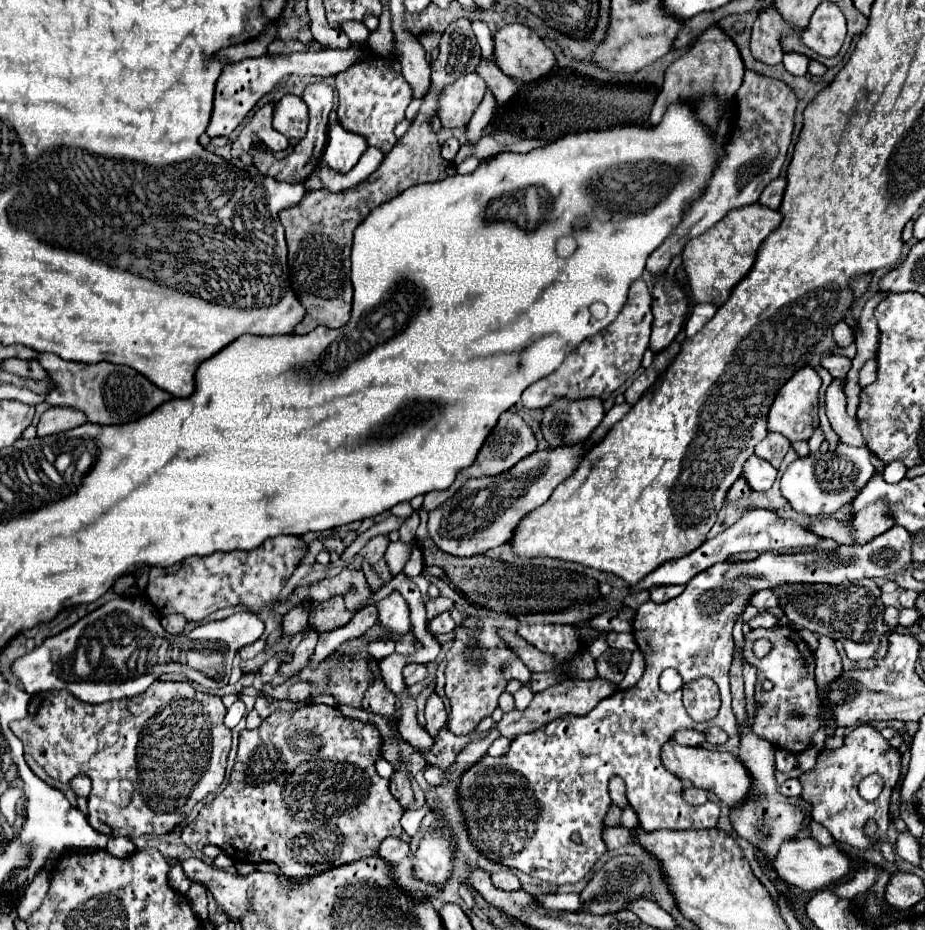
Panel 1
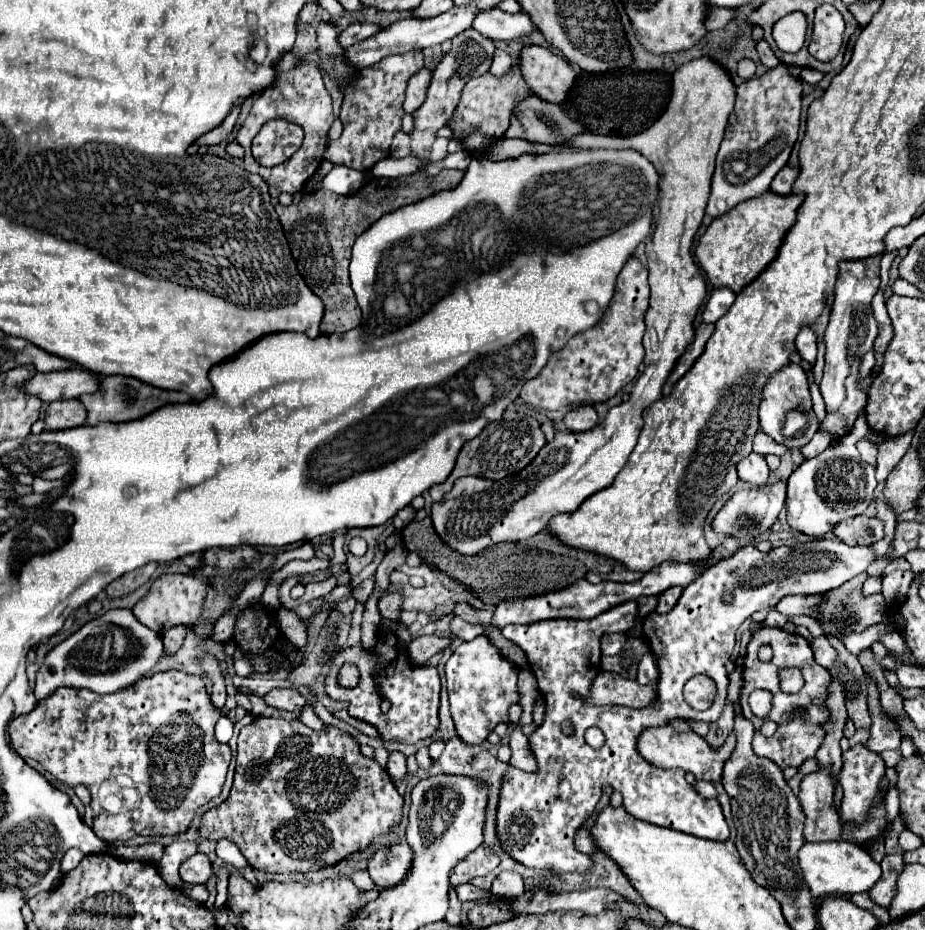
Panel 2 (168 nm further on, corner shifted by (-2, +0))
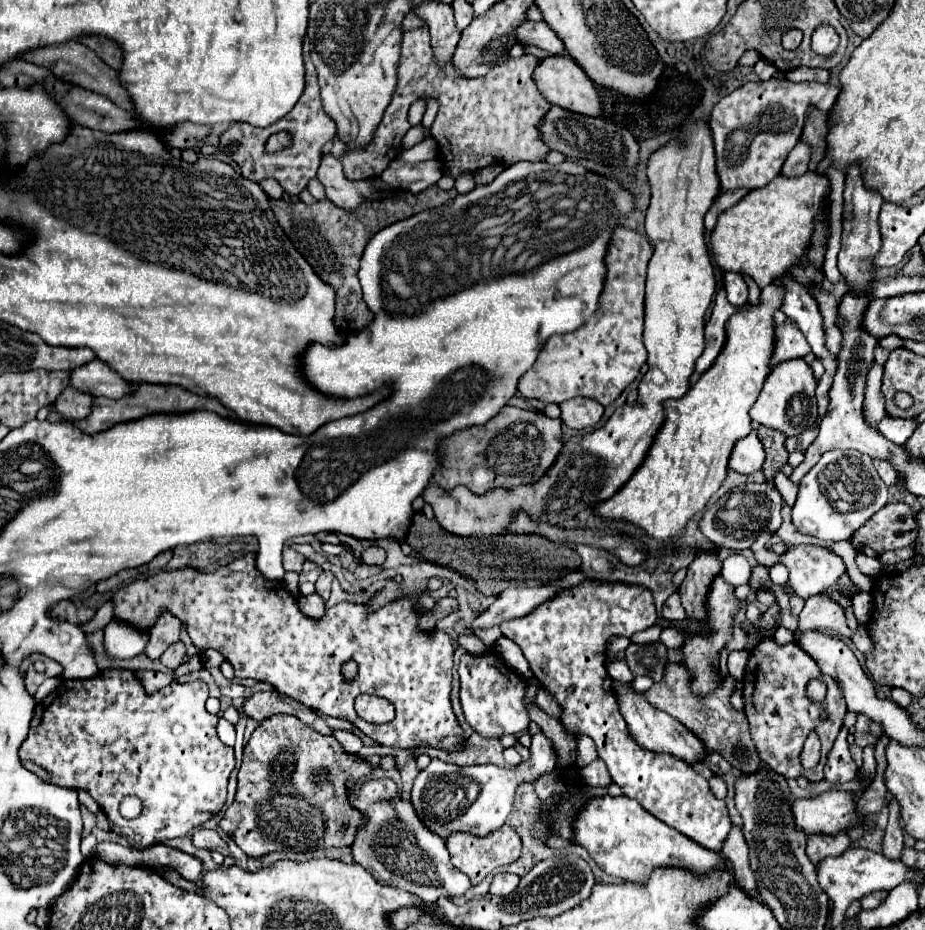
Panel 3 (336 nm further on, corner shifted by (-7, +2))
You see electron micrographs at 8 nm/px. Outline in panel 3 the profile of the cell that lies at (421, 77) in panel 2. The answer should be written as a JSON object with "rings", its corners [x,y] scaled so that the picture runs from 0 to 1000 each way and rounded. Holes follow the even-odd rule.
{"rings":[[[450,108],[450,110],[443,114],[443,120],[441,120],[441,131],[443,131],[443,135],[452,135],[452,133],[456,131],[458,118],[461,118],[461,110],[458,110],[458,108]]]}

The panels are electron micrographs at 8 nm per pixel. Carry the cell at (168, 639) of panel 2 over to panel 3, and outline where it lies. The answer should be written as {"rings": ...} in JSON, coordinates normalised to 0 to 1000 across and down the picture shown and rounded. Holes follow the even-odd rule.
{"rings":[[[190,690],[186,692],[175,705],[173,705],[173,712],[182,718],[182,720],[190,720],[197,712],[199,712],[199,705],[201,705],[201,697],[197,690]]]}

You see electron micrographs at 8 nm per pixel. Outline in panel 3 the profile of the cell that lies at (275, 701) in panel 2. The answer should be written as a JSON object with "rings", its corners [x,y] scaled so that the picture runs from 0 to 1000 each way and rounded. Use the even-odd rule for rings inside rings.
{"rings":[[[277,744],[277,746],[268,748],[266,755],[262,757],[262,768],[266,772],[275,772],[275,774],[285,774],[285,772],[292,772],[298,768],[316,768],[346,789],[352,789],[352,791],[361,789],[361,785],[339,763],[335,763],[335,761],[322,757],[320,753],[314,753],[311,748],[305,748],[301,744]]]}

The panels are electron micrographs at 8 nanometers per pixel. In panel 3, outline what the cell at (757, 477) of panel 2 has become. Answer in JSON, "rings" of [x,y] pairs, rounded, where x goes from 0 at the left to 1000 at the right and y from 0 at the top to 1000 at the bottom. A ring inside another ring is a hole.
{"rings":[[[811,465],[809,469],[800,471],[794,477],[787,501],[789,501],[789,505],[802,508],[802,510],[813,510],[824,503],[824,495],[826,495],[824,475],[819,473],[817,465]]]}

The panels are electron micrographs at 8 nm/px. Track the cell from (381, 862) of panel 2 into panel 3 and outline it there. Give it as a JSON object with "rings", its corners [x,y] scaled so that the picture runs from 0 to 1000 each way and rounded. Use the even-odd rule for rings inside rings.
{"rings":[[[411,837],[378,843],[376,862],[398,880],[398,884],[385,892],[383,905],[378,908],[381,925],[394,931],[406,948],[445,959],[463,972],[476,963],[491,966],[506,957],[508,948],[486,929],[486,918],[478,901],[456,886],[445,862],[432,856],[426,839]]]}

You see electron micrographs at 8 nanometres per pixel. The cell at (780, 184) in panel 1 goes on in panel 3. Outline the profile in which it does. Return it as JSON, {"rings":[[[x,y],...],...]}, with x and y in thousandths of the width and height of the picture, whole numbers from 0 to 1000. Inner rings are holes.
{"rings":[[[865,151],[863,157],[856,159],[856,163],[852,166],[850,174],[848,174],[848,181],[845,181],[845,189],[852,189],[852,191],[861,191],[861,189],[867,189],[871,183],[874,183],[874,174],[876,174],[876,157]]]}

